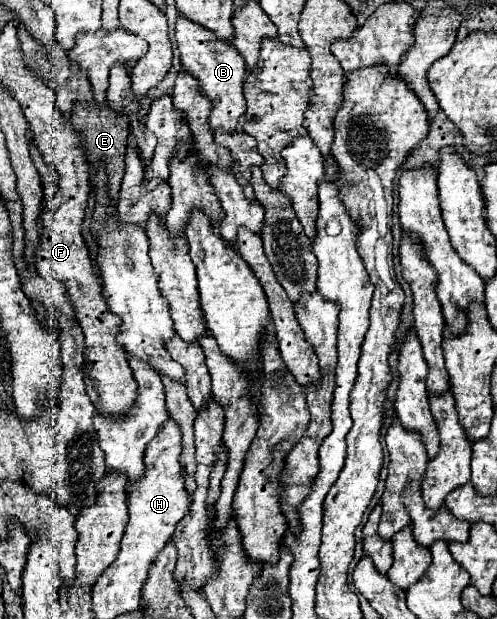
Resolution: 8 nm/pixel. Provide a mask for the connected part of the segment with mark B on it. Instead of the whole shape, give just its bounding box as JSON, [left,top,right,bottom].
[176,18,246,132]

